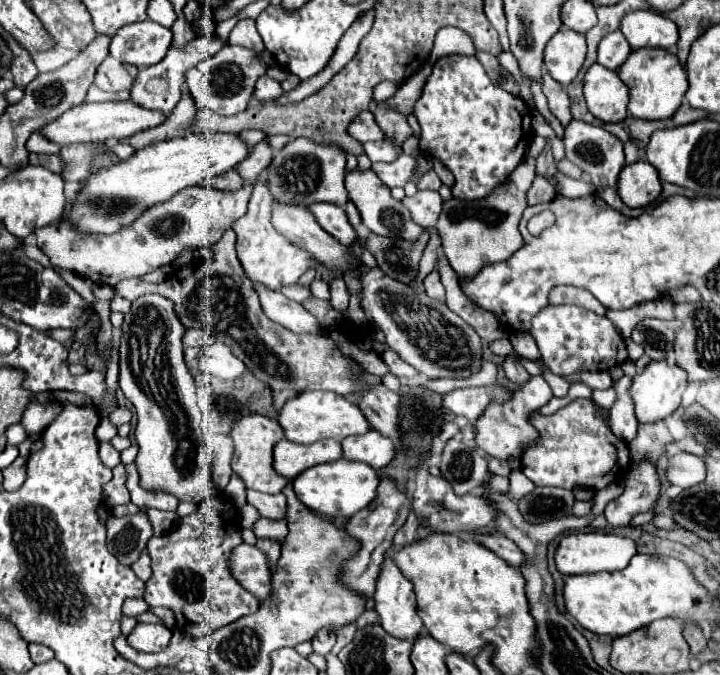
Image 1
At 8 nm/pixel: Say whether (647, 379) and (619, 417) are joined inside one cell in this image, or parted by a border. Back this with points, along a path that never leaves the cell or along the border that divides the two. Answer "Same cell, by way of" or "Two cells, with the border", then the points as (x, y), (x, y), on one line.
Two cells, with the border (632, 379), (631, 386), (628, 387), (628, 394), (630, 395), (631, 401), (633, 402), (634, 410), (636, 412), (636, 420), (639, 423)

